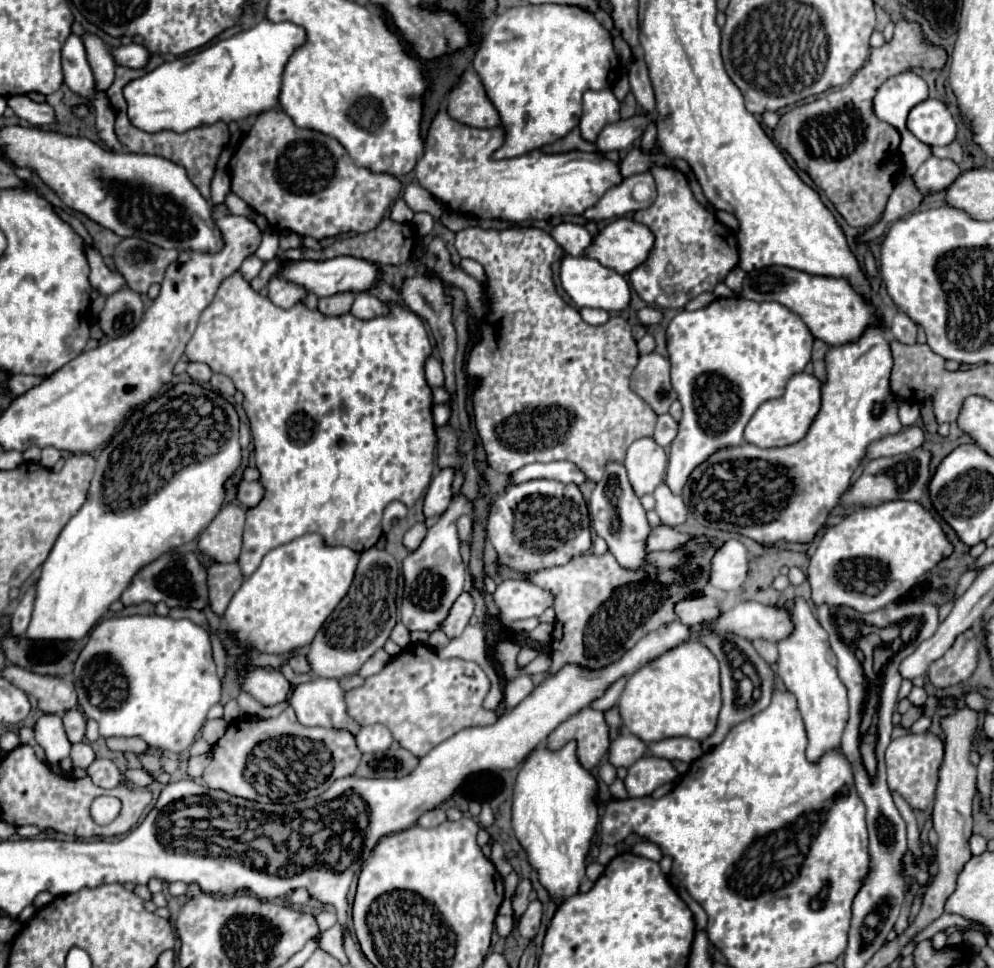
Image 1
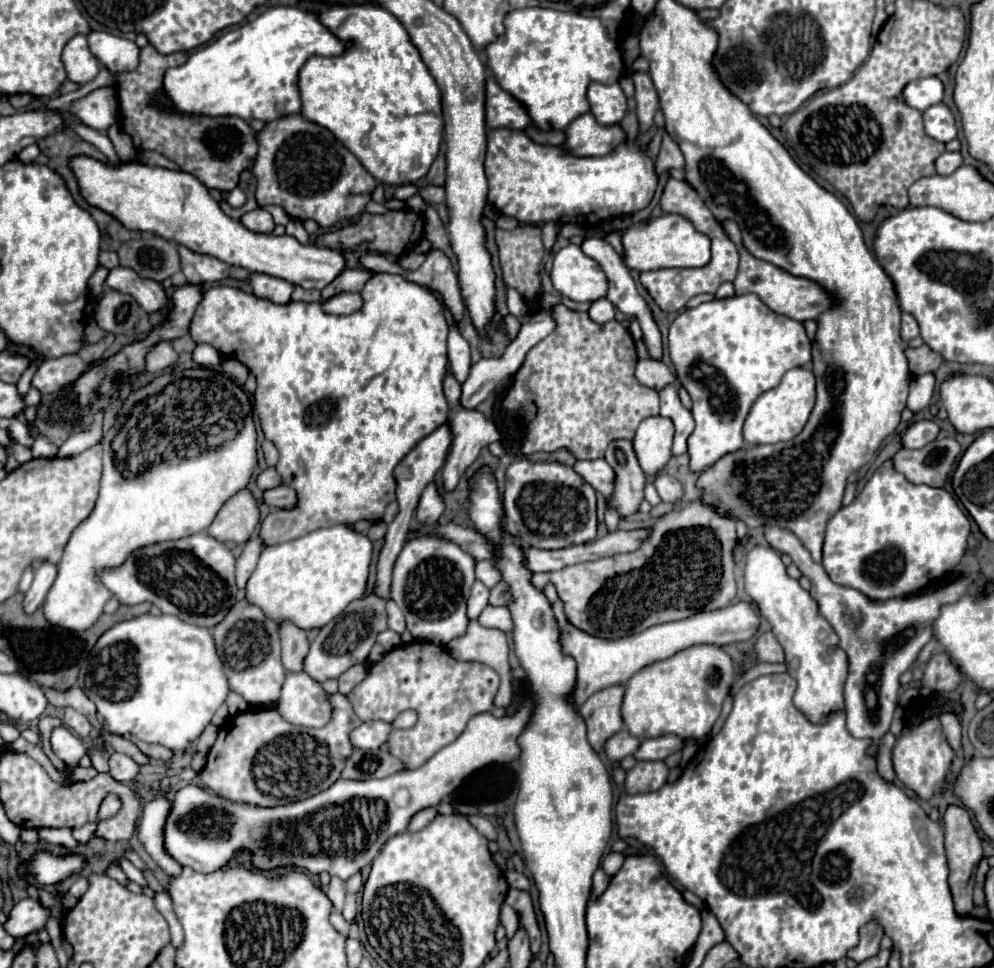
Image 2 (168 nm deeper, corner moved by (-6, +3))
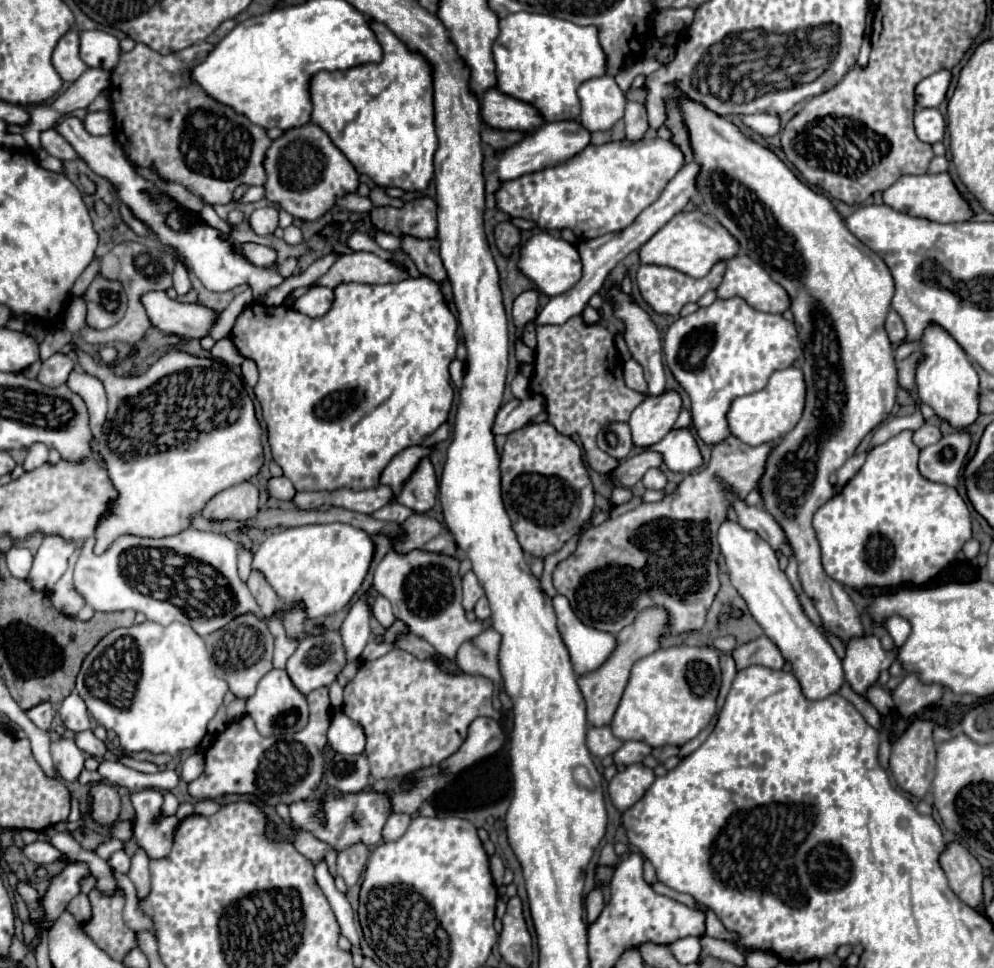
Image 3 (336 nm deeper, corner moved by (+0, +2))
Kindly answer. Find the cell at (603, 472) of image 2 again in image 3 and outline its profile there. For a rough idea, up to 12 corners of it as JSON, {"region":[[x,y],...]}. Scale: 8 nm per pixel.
{"region":[[644,450],[622,460],[610,478],[634,486],[648,468],[660,466],[662,456]]}

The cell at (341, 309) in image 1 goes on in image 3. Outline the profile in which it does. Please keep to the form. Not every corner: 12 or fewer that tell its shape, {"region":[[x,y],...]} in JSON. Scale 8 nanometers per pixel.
{"region":[[370,252],[344,254],[306,288],[388,284],[408,272]]}

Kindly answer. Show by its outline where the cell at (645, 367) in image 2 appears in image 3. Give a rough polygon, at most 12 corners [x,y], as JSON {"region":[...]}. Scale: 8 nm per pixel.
{"region":[[636,360],[624,364],[628,388],[646,394],[642,366]]}

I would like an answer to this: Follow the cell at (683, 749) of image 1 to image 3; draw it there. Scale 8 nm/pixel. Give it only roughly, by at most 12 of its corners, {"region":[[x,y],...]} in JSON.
{"region":[[624,742],[616,764],[636,764],[652,754],[646,742]]}

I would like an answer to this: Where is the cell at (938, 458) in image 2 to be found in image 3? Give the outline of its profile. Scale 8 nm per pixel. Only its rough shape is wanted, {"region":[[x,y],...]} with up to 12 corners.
{"region":[[954,432],[920,450],[926,480],[956,486],[970,448]]}

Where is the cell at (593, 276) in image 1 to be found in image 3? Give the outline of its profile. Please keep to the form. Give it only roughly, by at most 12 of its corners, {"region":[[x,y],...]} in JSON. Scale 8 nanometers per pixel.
{"region":[[546,232],[524,244],[520,268],[548,296],[582,278],[576,246]]}

